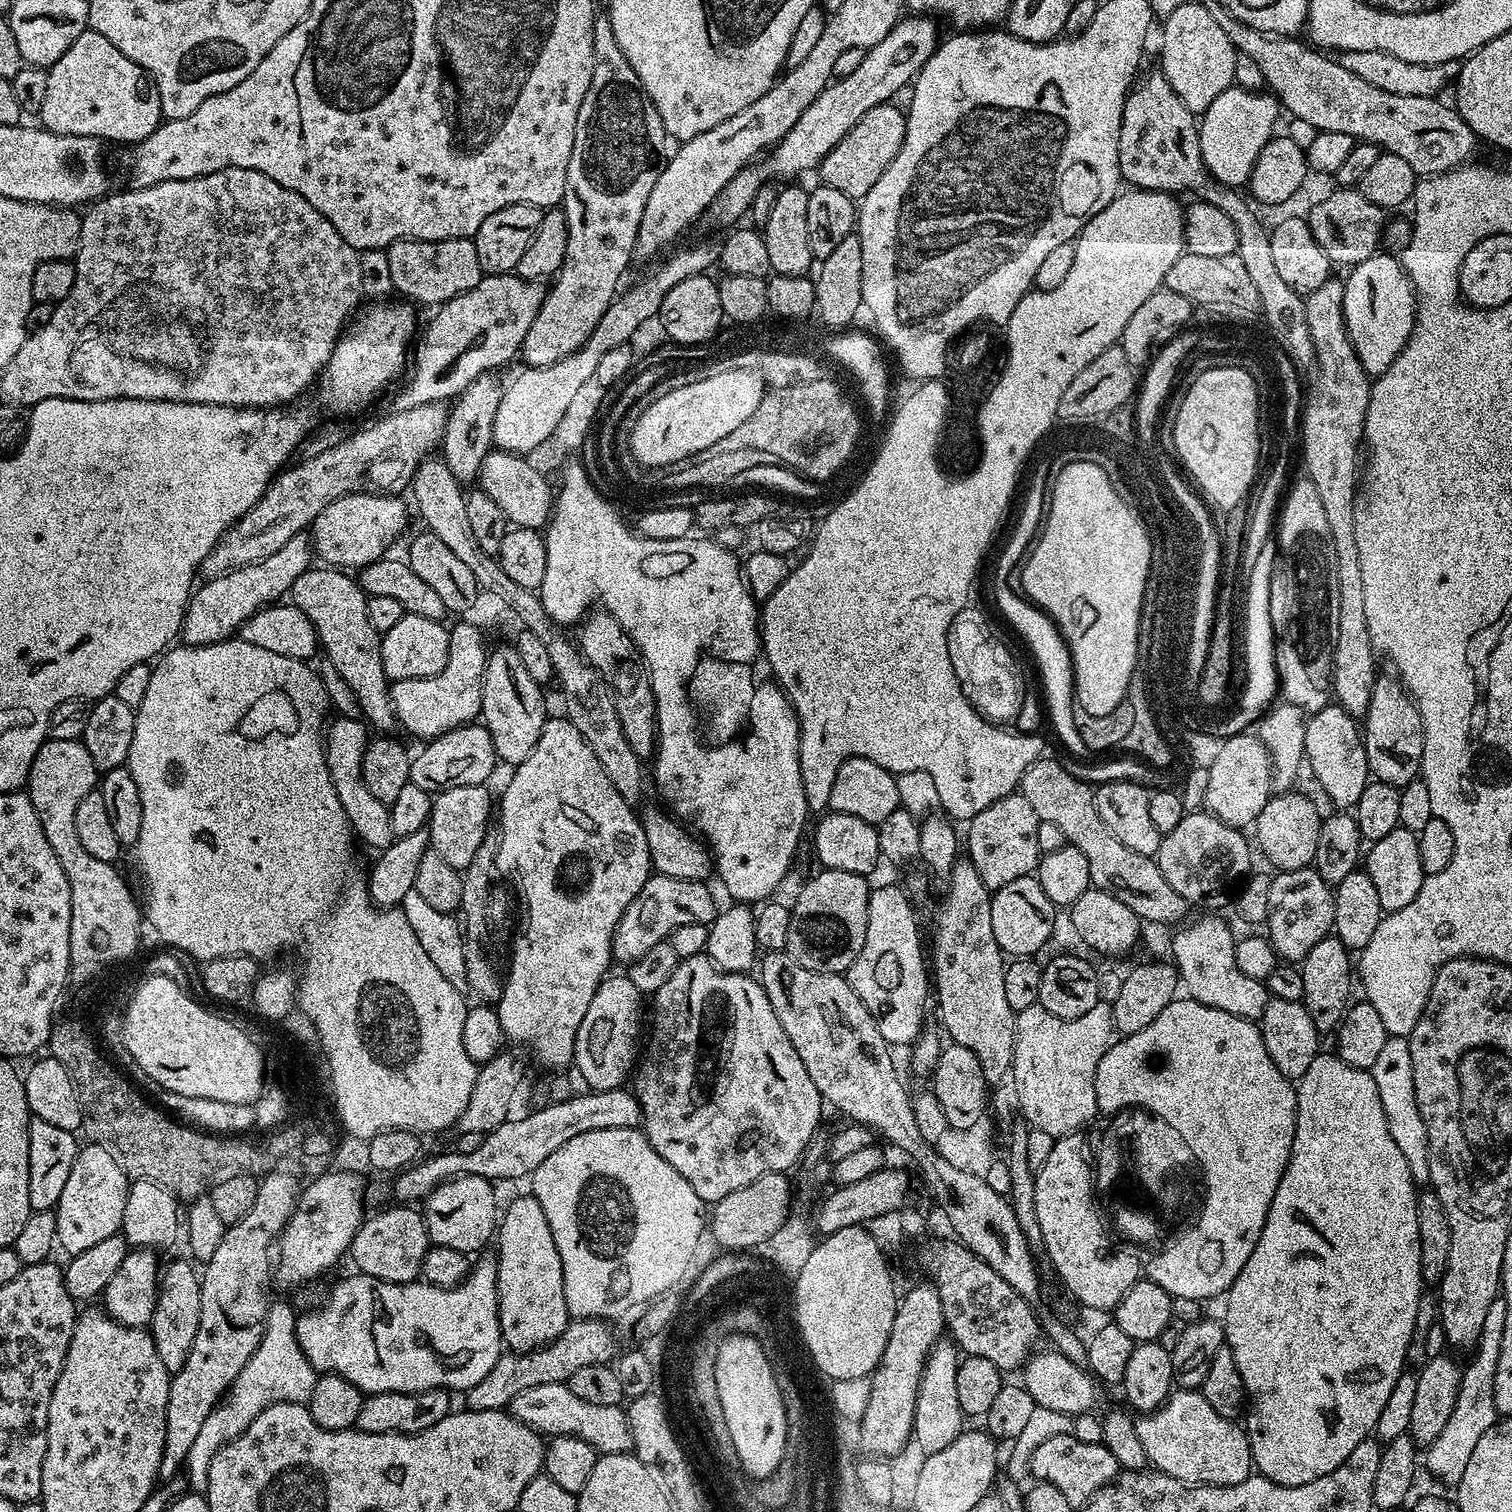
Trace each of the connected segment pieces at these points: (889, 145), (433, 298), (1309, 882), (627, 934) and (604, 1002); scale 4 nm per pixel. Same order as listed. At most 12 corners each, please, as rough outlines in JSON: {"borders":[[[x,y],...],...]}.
{"borders":[[[866,110],[826,154],[820,184],[862,198],[902,150],[907,115]],[[475,239],[399,240],[393,289],[439,306],[485,272]],[[1315,867],[1272,876],[1266,935],[1304,961],[1333,931],[1333,889]],[[649,875],[616,927],[632,964],[687,924],[718,915],[705,881]],[[610,974],[576,1032],[591,1091],[619,1088],[638,1056],[642,994]]]}

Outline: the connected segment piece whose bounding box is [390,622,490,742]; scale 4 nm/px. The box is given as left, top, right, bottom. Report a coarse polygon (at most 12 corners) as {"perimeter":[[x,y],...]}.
{"perimeter":[[451,625],[448,661],[393,680],[399,727],[429,742],[480,716],[489,645]]}

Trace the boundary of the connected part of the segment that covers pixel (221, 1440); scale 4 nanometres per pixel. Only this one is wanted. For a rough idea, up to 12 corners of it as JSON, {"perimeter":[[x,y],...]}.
{"perimeter":[[269,1303],[258,1350],[202,1422],[182,1468],[207,1493],[214,1454],[271,1404],[307,1404],[318,1373],[298,1312]]}

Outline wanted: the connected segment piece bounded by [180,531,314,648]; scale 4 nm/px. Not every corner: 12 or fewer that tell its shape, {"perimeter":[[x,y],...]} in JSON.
{"perimeter":[[307,531],[278,554],[205,579],[180,636],[233,639],[314,564]]}

